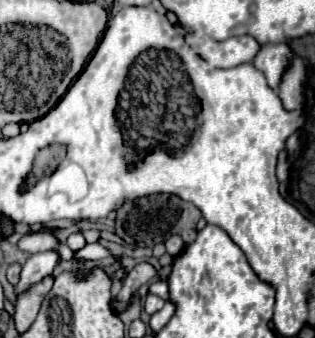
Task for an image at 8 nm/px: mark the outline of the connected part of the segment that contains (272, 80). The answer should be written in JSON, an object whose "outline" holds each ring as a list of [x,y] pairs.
{"outline":[[[266,44],[254,58],[254,66],[264,72],[266,82],[272,90],[278,90],[282,74],[290,68],[292,62],[292,48],[288,44]]]}

